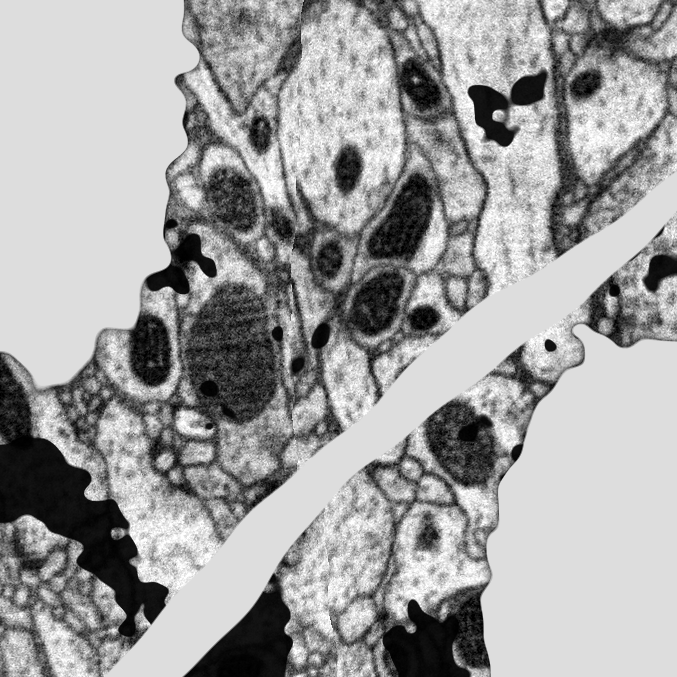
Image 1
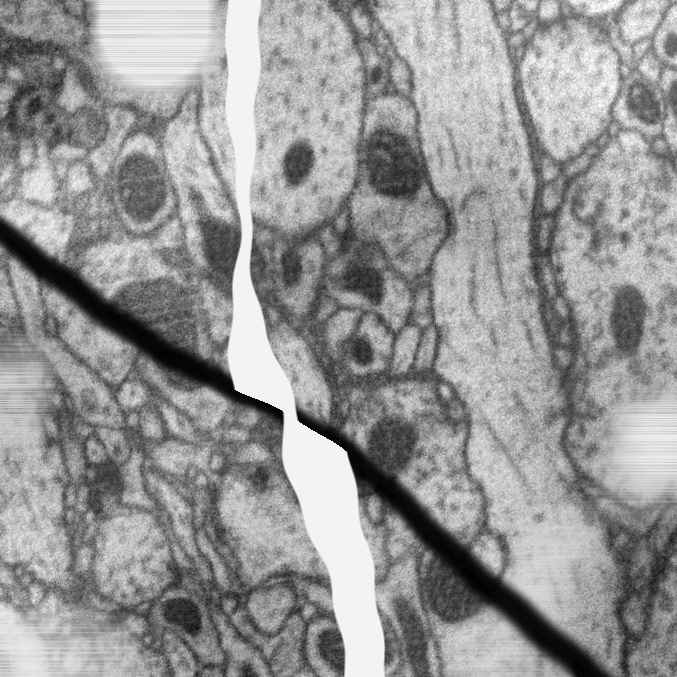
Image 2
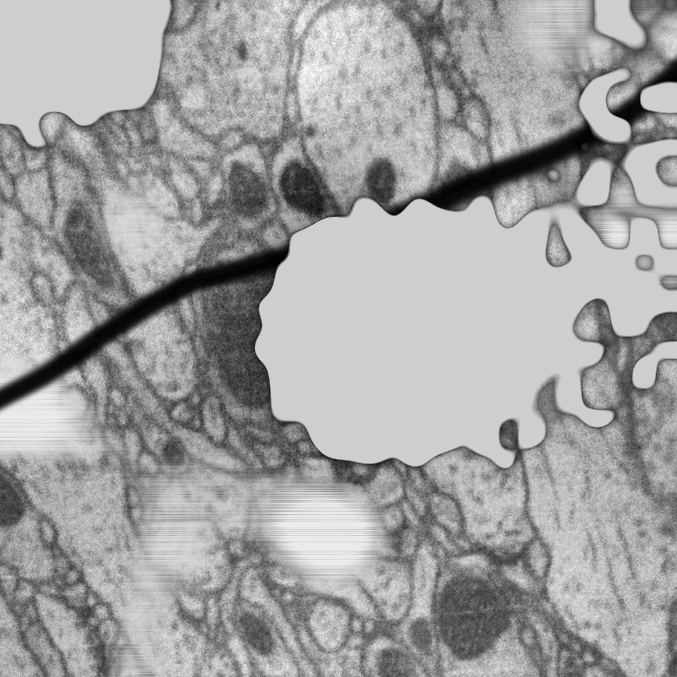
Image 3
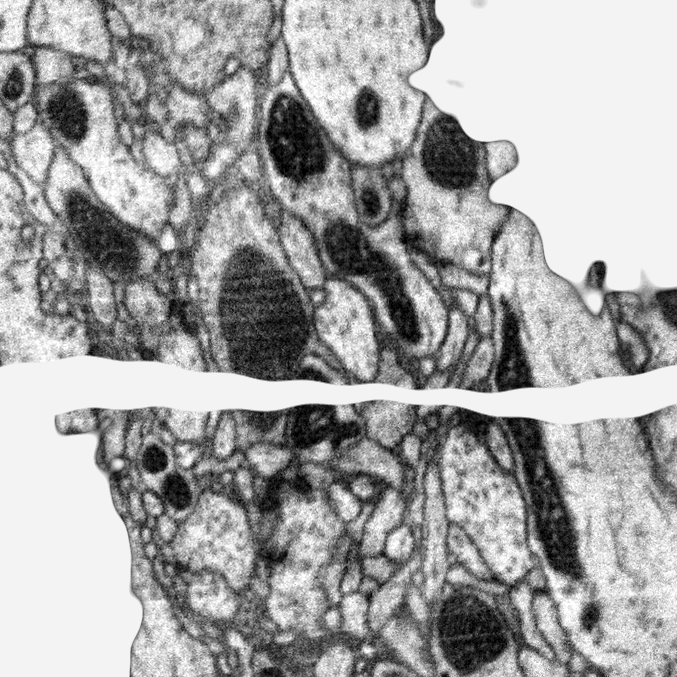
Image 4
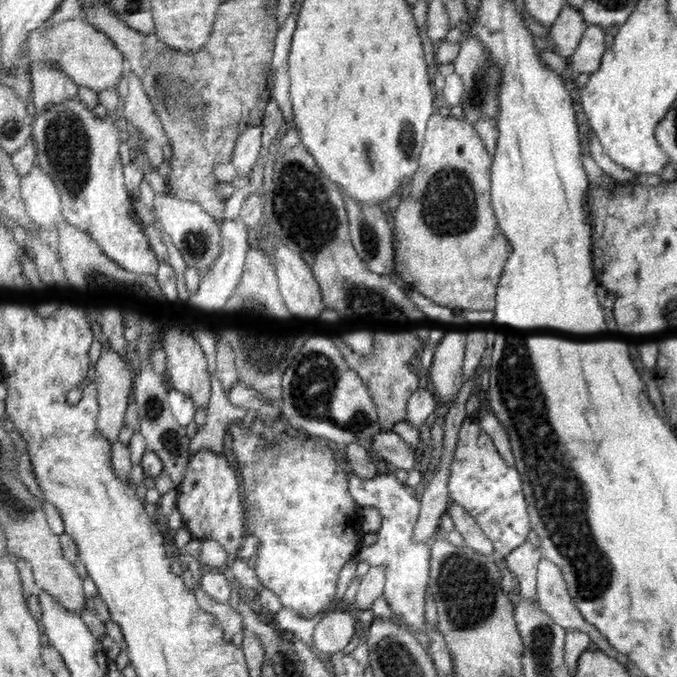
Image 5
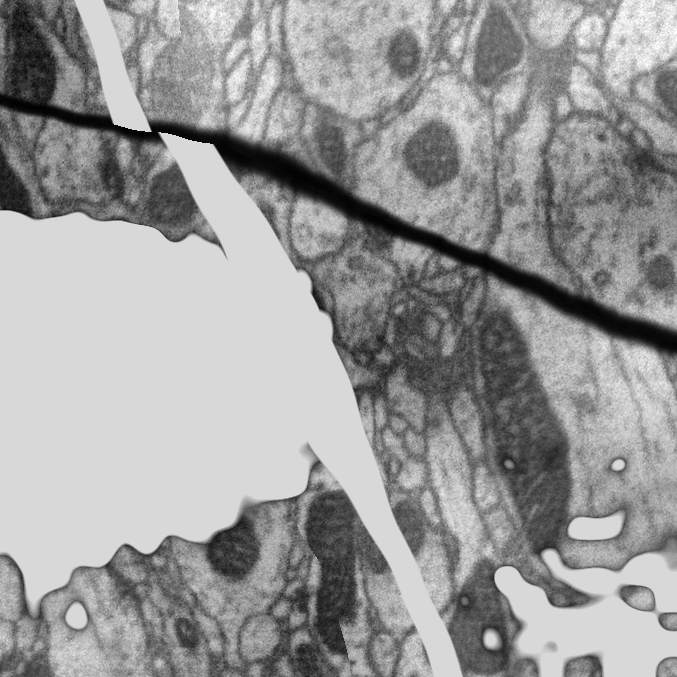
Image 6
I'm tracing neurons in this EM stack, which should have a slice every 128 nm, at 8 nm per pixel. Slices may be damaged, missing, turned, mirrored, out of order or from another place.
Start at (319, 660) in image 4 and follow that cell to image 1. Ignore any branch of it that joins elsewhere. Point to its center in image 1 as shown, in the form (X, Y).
(356, 622)

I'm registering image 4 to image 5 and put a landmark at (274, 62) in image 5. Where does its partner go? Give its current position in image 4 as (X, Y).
(271, 1)

